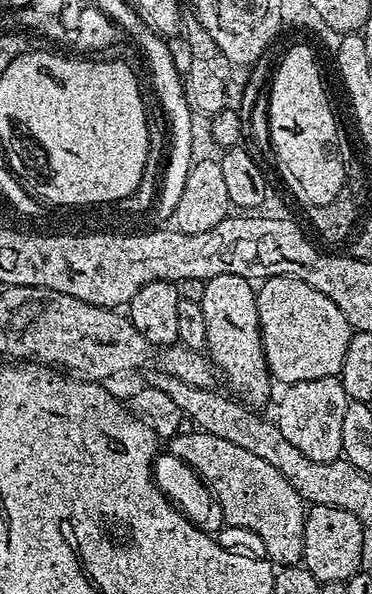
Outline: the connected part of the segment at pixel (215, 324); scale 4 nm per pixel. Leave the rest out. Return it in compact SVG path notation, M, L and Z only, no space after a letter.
M218 275L204 282L204 294L200 300L202 315L206 315L206 352L223 380L224 377L228 380L233 389L231 392L249 407L260 407L267 399L270 382L264 344L260 338L256 295L253 282L238 275Z

